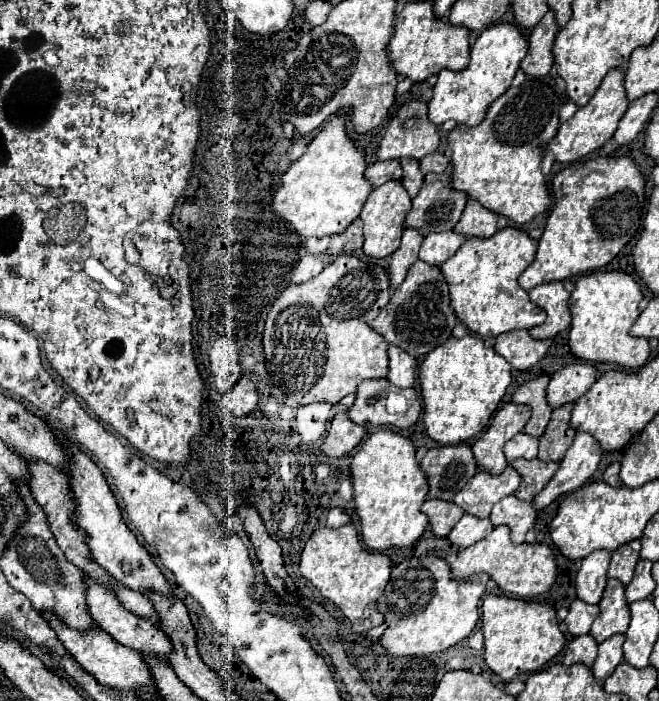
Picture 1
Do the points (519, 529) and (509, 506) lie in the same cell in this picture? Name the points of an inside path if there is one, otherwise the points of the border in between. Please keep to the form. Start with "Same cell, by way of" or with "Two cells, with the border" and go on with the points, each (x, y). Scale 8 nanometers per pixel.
Same cell, by way of (527, 516)

